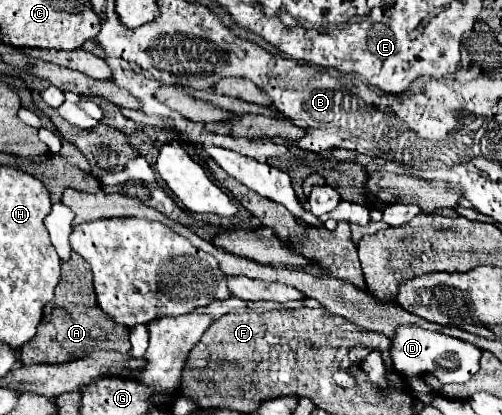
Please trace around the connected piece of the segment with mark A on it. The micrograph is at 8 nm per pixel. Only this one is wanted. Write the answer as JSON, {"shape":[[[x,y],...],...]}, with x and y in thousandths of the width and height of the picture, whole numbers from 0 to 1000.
{"shape":[[[145,607],[141,627],[122,631],[122,675],[110,694],[110,718],[102,737],[98,733],[90,737],[74,805],[42,839],[38,867],[46,882],[82,877],[82,872],[125,877],[125,872],[169,863],[189,843],[229,843],[253,853],[261,843],[257,790],[225,781],[217,761],[209,761],[205,747],[193,737],[181,646],[161,617]]]}

